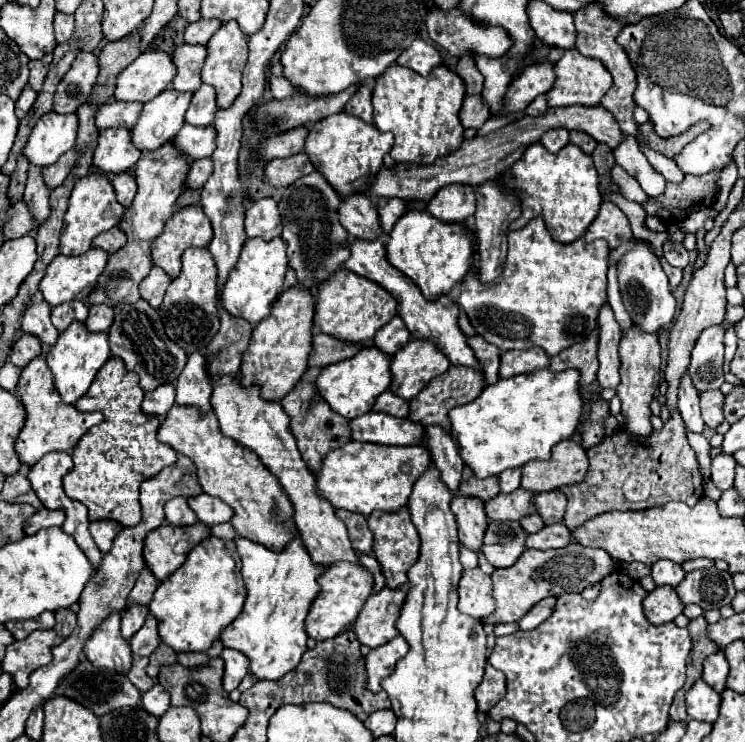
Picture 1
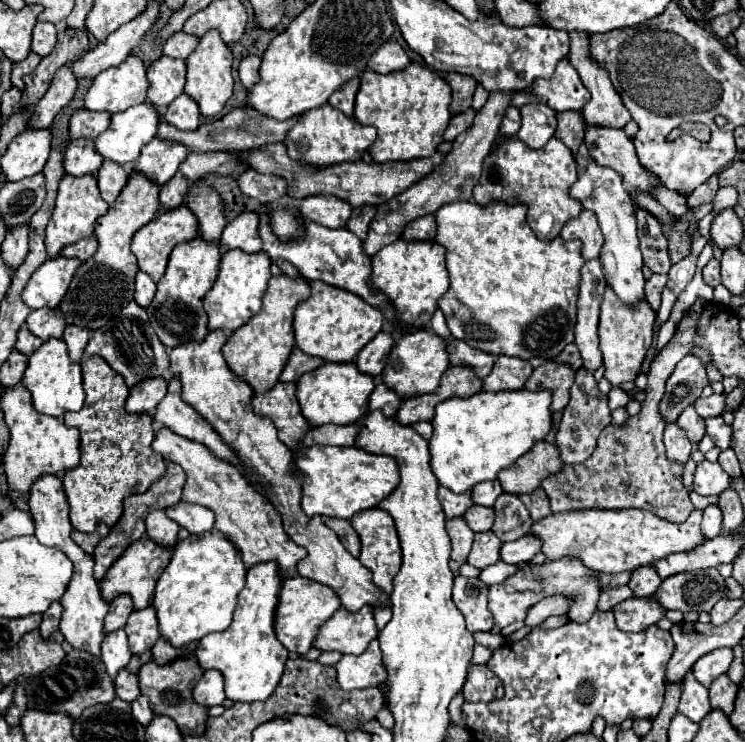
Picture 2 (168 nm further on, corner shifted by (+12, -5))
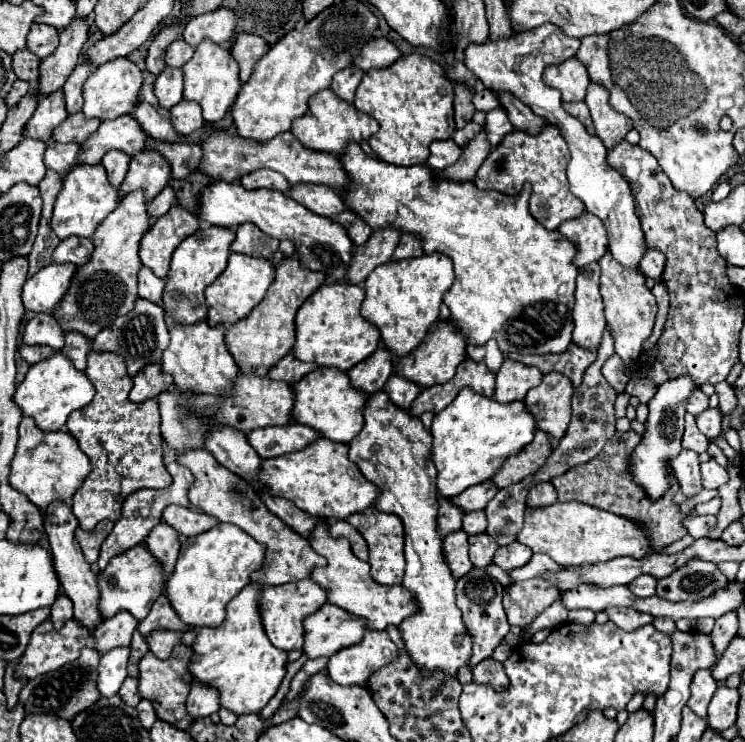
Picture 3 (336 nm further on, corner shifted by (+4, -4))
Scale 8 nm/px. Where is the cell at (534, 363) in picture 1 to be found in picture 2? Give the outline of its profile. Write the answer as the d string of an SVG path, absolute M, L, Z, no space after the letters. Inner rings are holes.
M498 356L492 372L484 378L484 390L502 392L502 390L520 390L532 374L532 366L526 360L512 356Z

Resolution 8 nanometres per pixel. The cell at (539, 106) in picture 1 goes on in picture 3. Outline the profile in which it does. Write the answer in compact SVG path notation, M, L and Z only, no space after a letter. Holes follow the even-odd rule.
M498 107L486 115L486 129L488 129L488 141L492 147L496 147L504 139L504 135L514 131L514 127L502 107Z

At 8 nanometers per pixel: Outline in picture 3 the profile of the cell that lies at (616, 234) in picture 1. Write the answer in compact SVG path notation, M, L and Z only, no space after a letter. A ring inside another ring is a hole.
M584 211L580 217L564 221L564 225L558 227L558 231L578 245L578 257L576 265L584 267L588 263L600 261L604 253L608 251L608 235L606 227L600 217L594 213Z

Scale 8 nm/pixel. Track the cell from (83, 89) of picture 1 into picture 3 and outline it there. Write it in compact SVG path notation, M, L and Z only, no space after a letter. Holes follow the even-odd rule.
M58 89L58 91L40 99L36 113L32 115L32 119L24 127L24 135L48 143L52 137L52 131L66 117L68 117L68 113L66 113L66 105L64 105L64 93L62 93L62 89Z

